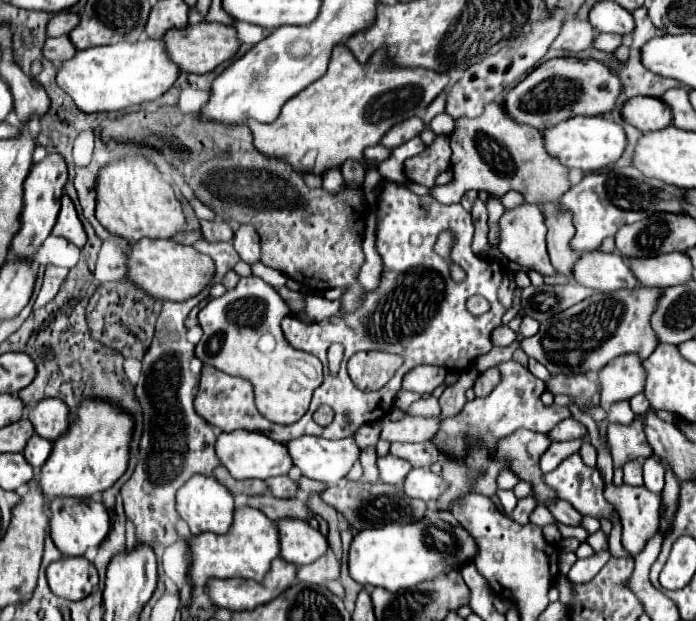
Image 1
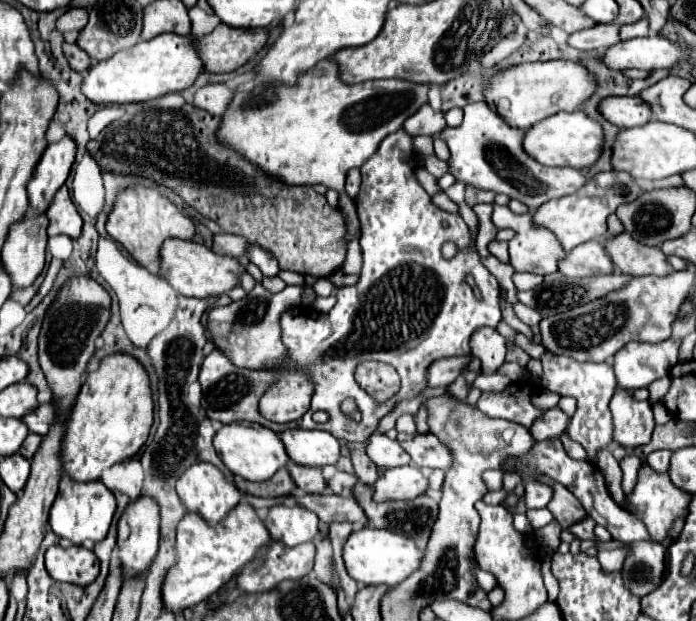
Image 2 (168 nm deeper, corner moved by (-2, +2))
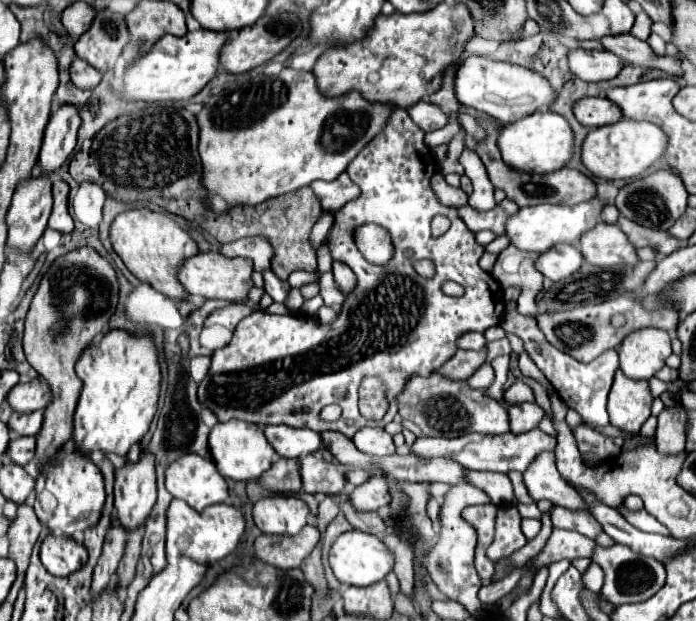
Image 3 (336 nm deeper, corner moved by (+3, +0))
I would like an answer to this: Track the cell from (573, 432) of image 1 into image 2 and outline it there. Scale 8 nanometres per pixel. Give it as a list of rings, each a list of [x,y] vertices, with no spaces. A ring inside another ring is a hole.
[[[553,407],[553,409],[547,409],[531,427],[529,431],[533,433],[533,437],[537,441],[541,439],[551,439],[551,437],[559,437],[565,429],[567,429],[567,423],[569,423],[569,417],[559,409],[559,407]]]

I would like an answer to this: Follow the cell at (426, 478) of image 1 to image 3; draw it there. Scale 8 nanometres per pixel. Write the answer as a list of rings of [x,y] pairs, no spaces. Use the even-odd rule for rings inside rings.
[[[384,475],[370,477],[364,485],[350,491],[350,501],[356,511],[380,511],[384,513],[390,507],[390,483]]]

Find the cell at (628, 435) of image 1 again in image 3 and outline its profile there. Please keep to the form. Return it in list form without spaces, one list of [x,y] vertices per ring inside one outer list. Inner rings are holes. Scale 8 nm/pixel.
[[[616,371],[614,385],[608,395],[610,423],[628,435],[638,435],[642,423],[650,417],[650,405],[652,395],[648,383],[636,383],[622,371]]]

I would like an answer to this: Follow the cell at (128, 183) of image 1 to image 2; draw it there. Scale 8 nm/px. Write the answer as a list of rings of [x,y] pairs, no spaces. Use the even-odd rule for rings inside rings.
[[[133,185],[117,197],[115,207],[107,219],[107,233],[117,243],[121,243],[139,265],[145,265],[145,269],[151,269],[153,275],[159,275],[159,267],[161,267],[159,251],[161,251],[163,241],[173,239],[173,237],[191,239],[195,235],[195,227],[193,227],[193,221],[185,217],[167,197],[163,197],[151,187]]]

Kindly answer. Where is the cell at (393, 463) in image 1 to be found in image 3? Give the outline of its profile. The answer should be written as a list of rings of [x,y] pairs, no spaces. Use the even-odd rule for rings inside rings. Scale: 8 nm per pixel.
[[[364,427],[364,429],[360,429],[360,431],[352,437],[352,441],[354,441],[354,445],[358,447],[358,451],[368,453],[368,455],[384,457],[384,455],[394,455],[394,453],[396,453],[392,435],[388,435],[384,429]]]

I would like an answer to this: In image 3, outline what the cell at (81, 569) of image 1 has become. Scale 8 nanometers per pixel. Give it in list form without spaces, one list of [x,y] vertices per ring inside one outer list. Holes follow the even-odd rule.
[[[50,533],[40,545],[40,561],[48,573],[56,577],[68,577],[84,567],[88,553],[74,539]]]

